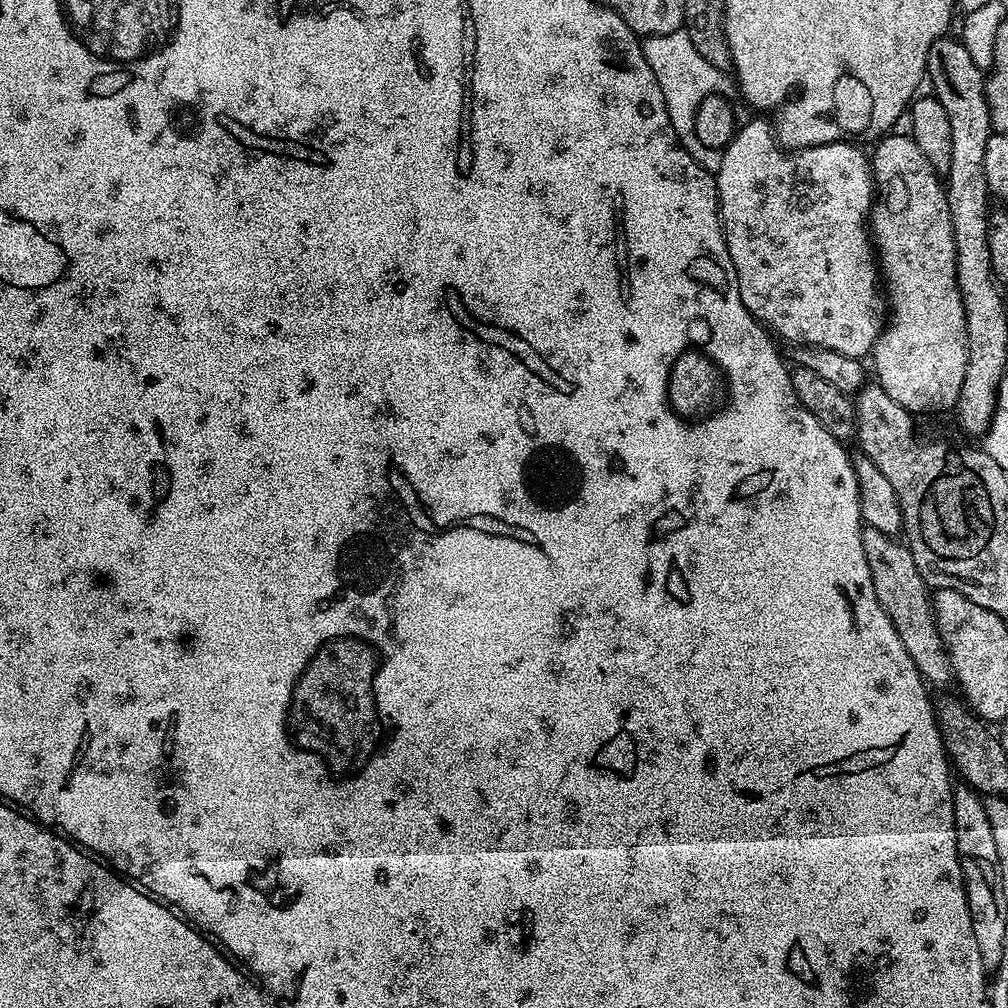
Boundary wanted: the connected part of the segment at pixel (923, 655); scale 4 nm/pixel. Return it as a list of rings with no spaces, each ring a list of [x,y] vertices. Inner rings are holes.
[[[865,527],[862,531],[862,550],[866,550],[866,562],[870,562],[870,578],[874,578],[874,594],[878,594],[882,610],[886,610],[890,622],[894,622],[898,638],[902,638],[902,646],[906,646],[906,654],[914,658],[914,666],[918,666],[921,676],[929,685],[948,683],[951,685],[954,680],[952,659],[944,649],[936,625],[929,586],[922,578],[922,574],[918,574],[918,566],[914,566],[914,558],[907,543],[901,542],[895,536],[882,534],[882,530]]]

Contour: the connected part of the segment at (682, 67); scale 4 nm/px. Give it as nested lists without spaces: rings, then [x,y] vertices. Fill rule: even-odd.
[[[686,30],[649,36],[643,41],[642,47],[646,62],[650,62],[650,70],[654,70],[658,90],[662,90],[662,98],[666,102],[666,114],[670,114],[670,126],[674,126],[674,134],[678,138],[680,147],[690,153],[694,162],[698,162],[698,166],[713,174],[719,172],[724,157],[723,151],[714,146],[706,146],[697,137],[697,131],[694,130],[694,125],[697,123],[695,115],[698,106],[702,105],[710,95],[727,98],[732,96],[734,84],[729,73],[725,69],[710,66],[710,62],[706,62],[702,54],[698,54],[694,42],[690,42],[690,34]]]

